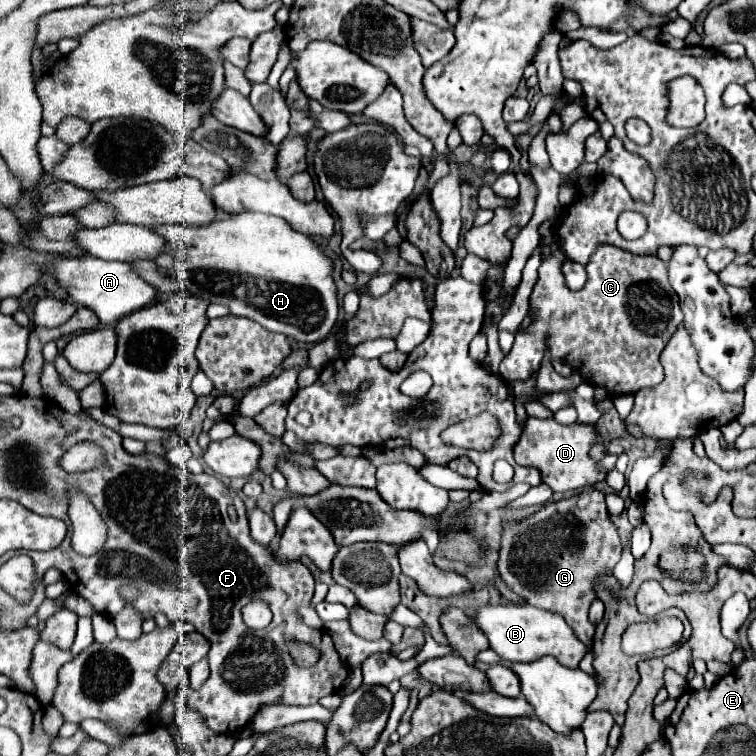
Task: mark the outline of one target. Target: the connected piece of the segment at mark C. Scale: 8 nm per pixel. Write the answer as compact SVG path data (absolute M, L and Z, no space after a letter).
M557 240L551 242L549 258L539 266L539 280L531 294L531 306L535 308L535 322L525 330L525 334L517 334L511 352L501 362L501 376L507 380L525 380L535 370L539 370L543 354L545 354L545 336L551 336L549 348L553 358L561 358L573 370L577 370L587 382L593 386L605 386L611 396L637 392L647 386L657 386L663 380L663 366L659 362L659 354L665 344L671 340L673 332L683 320L683 312L679 308L677 294L673 292L667 278L667 264L657 256L633 256L621 252L613 246L603 246L591 256L587 264L589 280L583 290L571 292L565 286L565 278L561 272L561 262L565 260L565 252Z

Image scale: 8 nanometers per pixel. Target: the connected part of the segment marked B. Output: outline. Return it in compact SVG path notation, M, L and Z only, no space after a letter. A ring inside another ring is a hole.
M509 604L509 606L485 606L473 612L473 618L477 626L485 632L485 636L491 642L491 648L507 662L533 662L541 656L555 656L561 664L567 664L569 668L577 668L583 656L587 654L587 646L577 640L573 628L565 622L561 614L533 608L533 606L521 606L521 604Z

